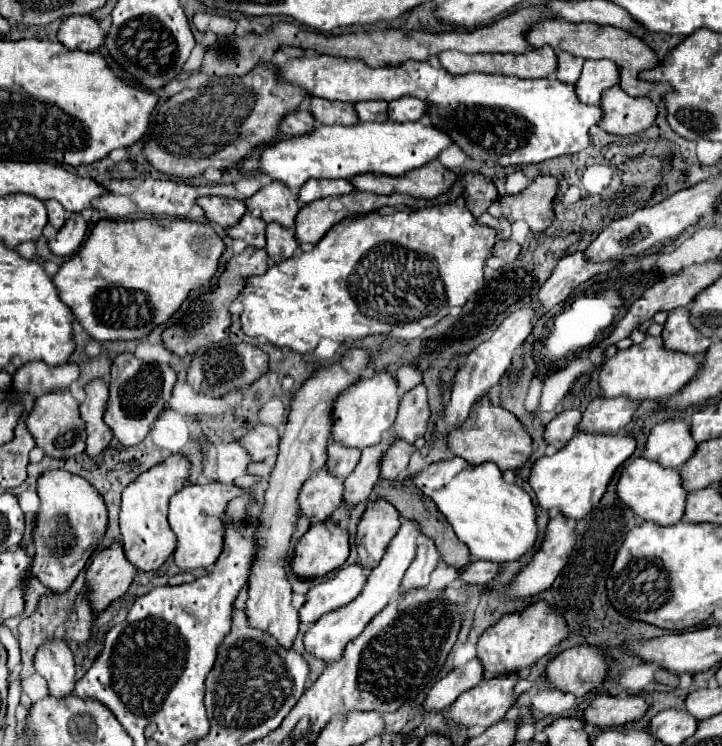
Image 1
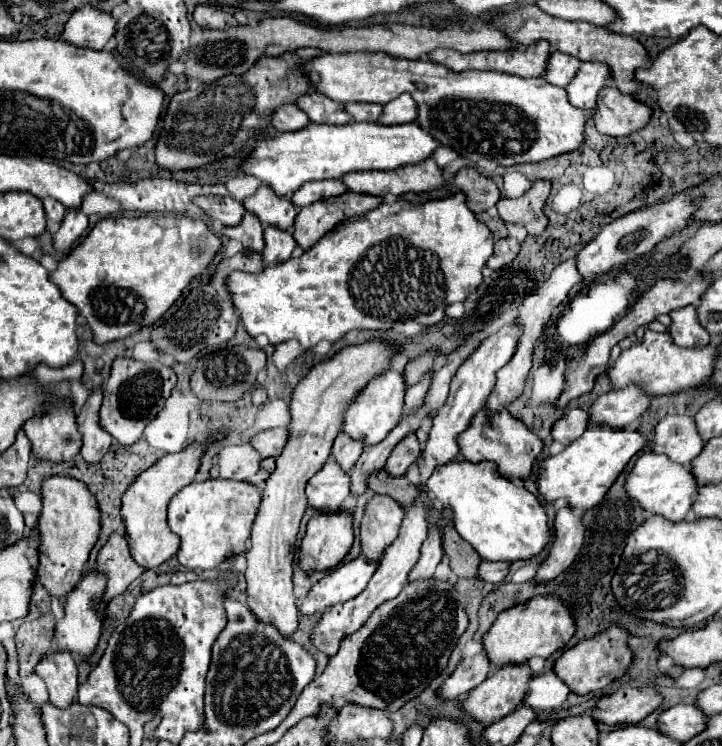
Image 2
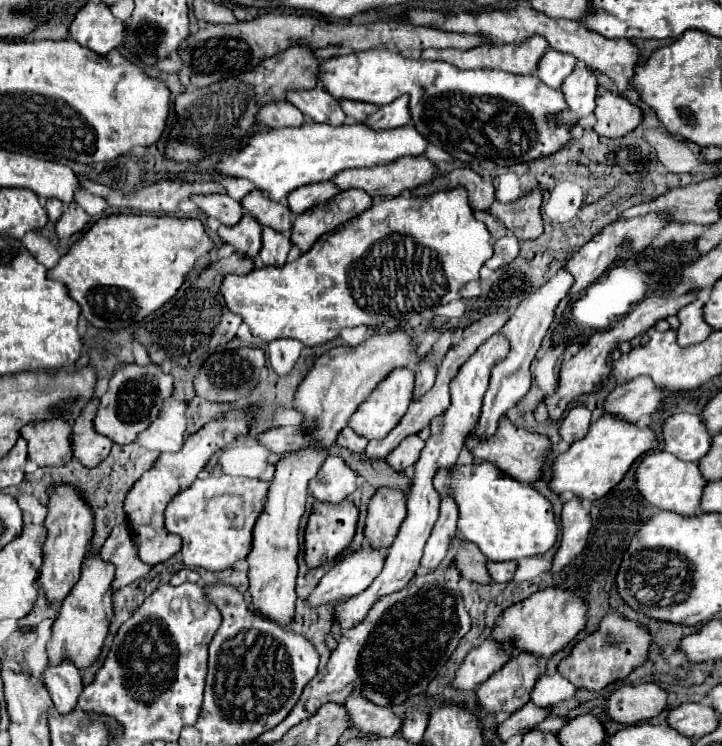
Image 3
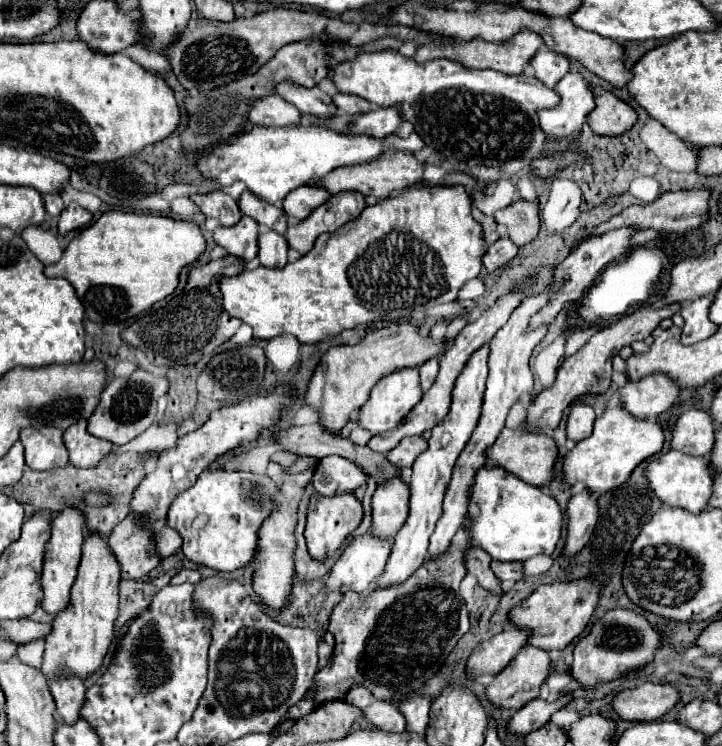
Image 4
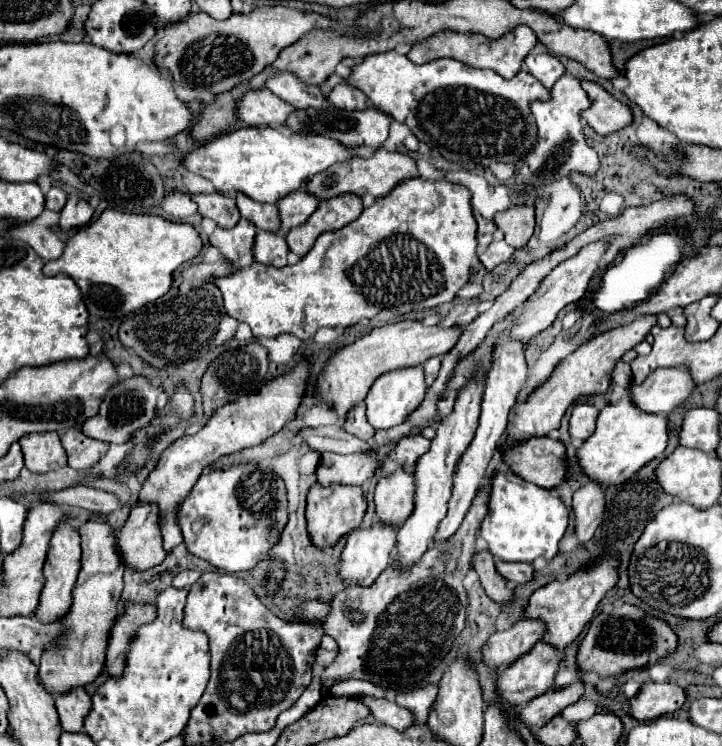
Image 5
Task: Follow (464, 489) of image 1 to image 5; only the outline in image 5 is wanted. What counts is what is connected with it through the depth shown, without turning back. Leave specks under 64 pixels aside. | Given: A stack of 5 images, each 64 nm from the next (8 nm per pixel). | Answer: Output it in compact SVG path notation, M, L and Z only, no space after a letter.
M496 472L490 478L490 484L490 512L486 514L480 532L480 536L488 542L488 550L506 562L534 562L542 556L546 556L546 560L552 560L570 520L570 512L564 502L550 490L524 482L516 474Z

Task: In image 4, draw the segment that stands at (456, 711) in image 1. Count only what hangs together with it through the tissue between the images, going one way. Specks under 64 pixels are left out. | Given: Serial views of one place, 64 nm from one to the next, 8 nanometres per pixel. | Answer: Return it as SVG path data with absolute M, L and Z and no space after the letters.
M536 646L522 648L520 654L518 654L500 674L496 674L496 678L492 680L492 684L488 684L488 688L486 688L488 700L490 700L494 706L518 710L518 708L526 706L530 700L538 698L540 688L542 688L542 684L546 682L550 670L552 670L550 652L540 650L540 648L536 648Z

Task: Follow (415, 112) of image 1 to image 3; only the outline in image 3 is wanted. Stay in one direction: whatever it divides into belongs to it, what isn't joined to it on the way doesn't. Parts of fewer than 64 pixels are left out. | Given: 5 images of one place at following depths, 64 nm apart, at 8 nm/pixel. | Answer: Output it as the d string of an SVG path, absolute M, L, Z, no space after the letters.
M400 96L388 106L380 106L372 116L366 118L364 126L372 130L388 130L388 128L400 128L410 120L408 116L408 96Z

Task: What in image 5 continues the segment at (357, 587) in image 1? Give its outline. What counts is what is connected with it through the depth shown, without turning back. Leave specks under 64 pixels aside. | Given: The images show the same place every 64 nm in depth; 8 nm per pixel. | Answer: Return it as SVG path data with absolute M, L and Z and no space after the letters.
M376 522L370 528L358 528L350 532L342 550L340 576L348 584L372 584L380 572L392 562L396 548L398 528Z

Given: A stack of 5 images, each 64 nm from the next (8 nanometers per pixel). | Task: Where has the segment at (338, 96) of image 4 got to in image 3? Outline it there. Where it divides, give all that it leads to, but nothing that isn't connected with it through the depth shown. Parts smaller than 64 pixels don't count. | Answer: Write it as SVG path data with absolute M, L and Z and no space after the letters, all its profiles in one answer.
M338 100L338 104L340 104L340 108L344 110L344 114L348 116L348 118L354 118L356 122L364 122L374 110L376 110L376 106L372 106L372 104L368 104L368 102L358 102L358 100Z

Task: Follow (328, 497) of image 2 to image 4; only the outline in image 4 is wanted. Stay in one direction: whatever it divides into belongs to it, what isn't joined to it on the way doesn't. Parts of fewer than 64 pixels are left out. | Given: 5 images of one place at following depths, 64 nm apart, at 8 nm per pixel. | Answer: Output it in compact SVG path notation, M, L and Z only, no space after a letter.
M326 456L318 462L312 484L318 494L334 496L338 492L356 490L366 482L368 474L354 462L342 458L342 456Z

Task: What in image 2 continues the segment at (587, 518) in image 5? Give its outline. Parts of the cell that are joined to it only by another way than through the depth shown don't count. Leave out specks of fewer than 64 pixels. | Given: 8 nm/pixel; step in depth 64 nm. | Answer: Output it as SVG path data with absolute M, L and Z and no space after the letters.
M564 506L556 512L554 520L556 536L552 542L552 550L544 564L540 566L536 580L546 582L554 580L558 574L562 574L576 558L584 544L584 522L582 522L582 512L576 512L570 506Z

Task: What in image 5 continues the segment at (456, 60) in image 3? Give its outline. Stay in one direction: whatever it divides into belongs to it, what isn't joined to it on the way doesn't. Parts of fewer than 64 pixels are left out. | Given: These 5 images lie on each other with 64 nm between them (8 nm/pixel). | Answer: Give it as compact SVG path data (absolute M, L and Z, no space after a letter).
M516 26L512 32L506 32L498 40L490 40L482 34L462 34L462 32L444 30L444 32L438 32L426 40L422 40L422 42L416 42L412 46L412 50L408 52L408 58L416 64L424 64L424 62L436 60L436 58L454 58L454 60L460 60L474 68L490 68L504 78L512 78L520 70L524 56L528 56L528 52L536 44L538 44L538 40L528 26Z

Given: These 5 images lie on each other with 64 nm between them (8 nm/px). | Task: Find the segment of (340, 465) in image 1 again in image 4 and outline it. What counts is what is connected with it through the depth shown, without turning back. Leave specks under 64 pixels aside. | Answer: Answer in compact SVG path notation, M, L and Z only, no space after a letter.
M354 412L348 420L348 424L340 430L342 436L348 436L352 442L356 444L368 444L368 440L372 438L372 434L366 430L366 428L360 428L360 422L358 422L358 412Z

